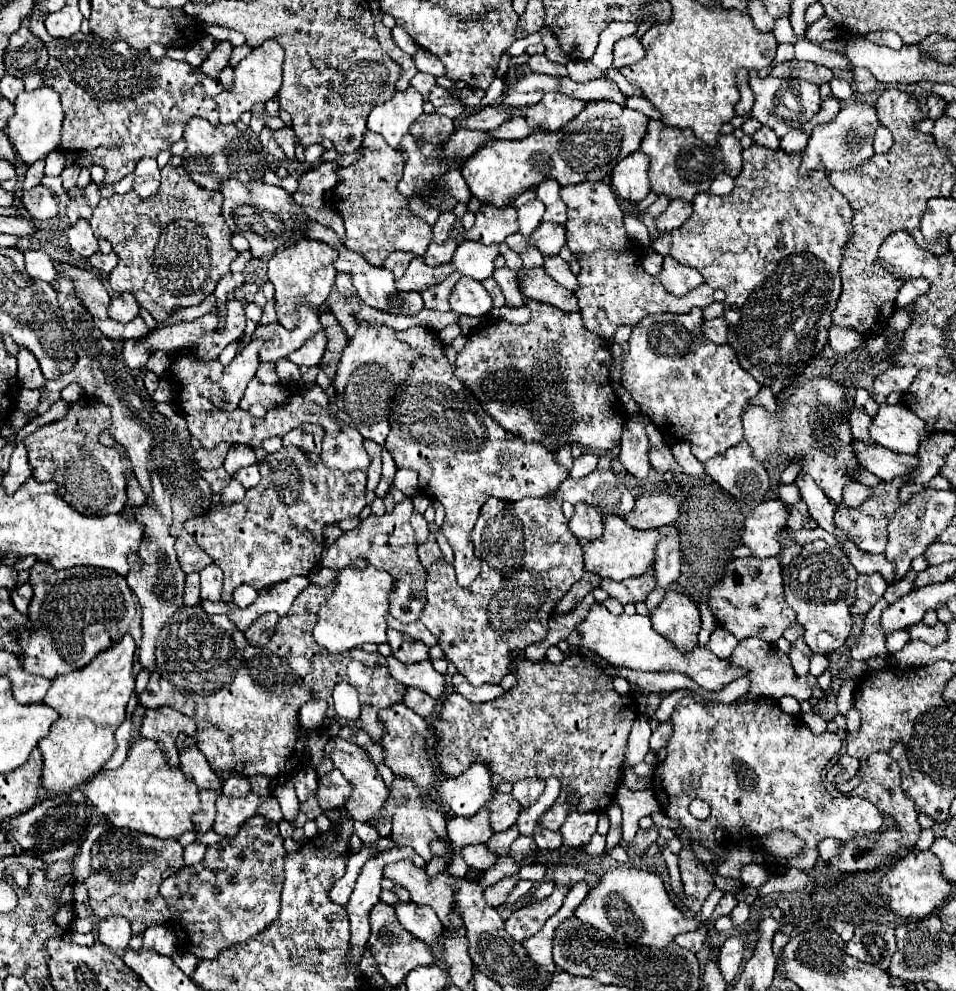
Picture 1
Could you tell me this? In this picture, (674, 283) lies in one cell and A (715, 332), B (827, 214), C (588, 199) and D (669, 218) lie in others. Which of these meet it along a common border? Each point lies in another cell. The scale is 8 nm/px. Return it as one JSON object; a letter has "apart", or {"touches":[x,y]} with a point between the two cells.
{"A":"apart","B":{"touches":[686,265]},"C":{"touches":[675,294]},"D":"apart"}

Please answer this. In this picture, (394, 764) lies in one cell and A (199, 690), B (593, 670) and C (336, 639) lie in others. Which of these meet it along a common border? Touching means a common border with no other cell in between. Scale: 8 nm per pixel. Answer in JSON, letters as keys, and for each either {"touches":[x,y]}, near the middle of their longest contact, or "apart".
{"A":{"touches":[383,720]},"B":{"touches":[431,727]},"C":"apart"}

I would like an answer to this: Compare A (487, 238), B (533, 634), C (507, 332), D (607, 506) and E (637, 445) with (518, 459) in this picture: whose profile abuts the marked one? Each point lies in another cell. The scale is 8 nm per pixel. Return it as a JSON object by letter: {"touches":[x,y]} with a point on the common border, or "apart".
{"A":"apart","B":{"touches":[472,531]},"C":{"touches":[493,418]},"D":{"touches":[559,486]},"E":"apart"}

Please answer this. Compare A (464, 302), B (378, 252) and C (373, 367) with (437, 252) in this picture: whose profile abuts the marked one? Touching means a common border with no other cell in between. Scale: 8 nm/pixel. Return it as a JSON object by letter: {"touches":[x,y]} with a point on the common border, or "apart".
{"A":"apart","B":{"touches":[427,247]},"C":"apart"}

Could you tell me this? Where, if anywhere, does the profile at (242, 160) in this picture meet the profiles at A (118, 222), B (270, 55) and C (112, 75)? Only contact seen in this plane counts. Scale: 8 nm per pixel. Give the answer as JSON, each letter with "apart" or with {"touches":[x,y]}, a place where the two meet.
{"A":{"touches":[196,182]},"B":{"touches":[227,123]},"C":{"touches":[202,118]}}

